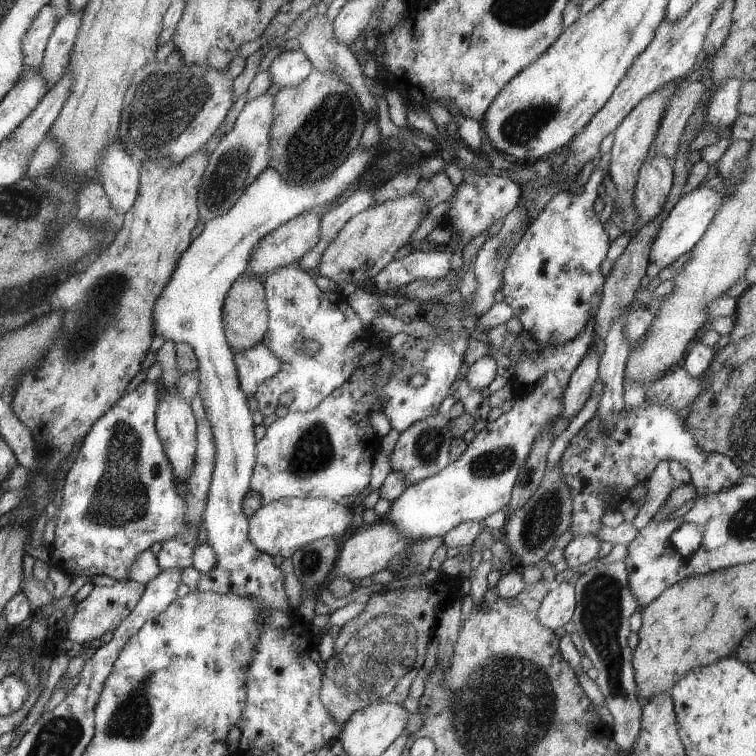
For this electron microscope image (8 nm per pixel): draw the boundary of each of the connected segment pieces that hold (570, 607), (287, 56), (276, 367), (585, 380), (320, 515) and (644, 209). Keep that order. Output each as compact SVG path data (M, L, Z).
M555 583L539 606L539 621L548 627L548 630L556 630L572 620L577 604L578 600L574 600L573 584Z
M283 49L270 64L268 71L272 84L280 85L280 88L292 88L304 82L314 70L312 62L306 58L304 52Z
M262 342L252 350L242 350L235 354L235 365L238 367L239 383L244 394L251 397L267 378L279 372L283 362L280 362L280 357L271 347Z
M596 346L587 352L582 364L572 373L571 382L563 394L563 414L559 418L565 418L571 422L585 406L590 398L592 386L599 379L600 358L596 352Z
M282 497L278 501L262 505L250 518L248 538L266 554L290 558L303 546L324 537L340 538L352 524L348 507L332 502L332 499Z
M667 155L647 156L635 186L635 207L639 213L638 230L662 213L672 188L672 166Z

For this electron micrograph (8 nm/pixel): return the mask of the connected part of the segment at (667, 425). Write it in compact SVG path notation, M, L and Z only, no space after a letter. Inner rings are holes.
M644 401L634 410L624 407L610 428L598 416L593 416L570 439L558 463L563 478L571 486L574 502L571 526L574 540L563 549L569 568L577 569L594 558L598 559L598 554L607 548L596 536L602 528L600 520L609 509L604 494L618 498L619 502L628 498L630 488L645 483L662 460L680 462L690 472L691 483L700 496L715 496L722 490L730 490L744 478L739 465L731 458L700 450L695 435L687 429L686 420L678 417L673 406Z

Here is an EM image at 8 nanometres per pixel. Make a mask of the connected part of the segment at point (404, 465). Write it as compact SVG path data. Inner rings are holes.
M436 411L434 416L422 422L415 422L410 428L400 433L394 450L390 454L390 466L394 472L402 472L406 486L412 486L438 474L451 465L451 445L454 444L454 432L451 419Z

